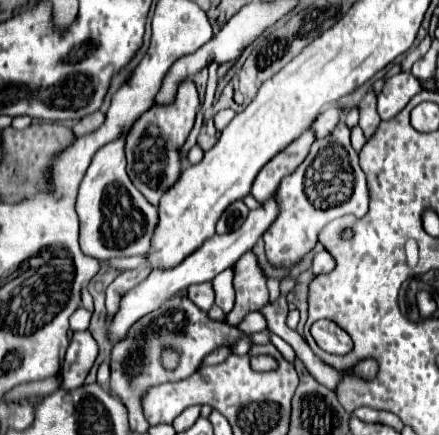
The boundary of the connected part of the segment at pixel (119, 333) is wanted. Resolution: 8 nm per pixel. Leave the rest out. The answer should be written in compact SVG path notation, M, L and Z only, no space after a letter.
M270 198L268 202L262 204L262 208L258 210L250 210L250 216L246 218L246 222L240 226L240 230L234 230L230 234L224 236L212 236L210 240L206 240L206 244L202 244L202 248L198 248L198 252L192 252L190 256L186 256L186 260L182 260L182 264L174 266L174 268L156 268L150 272L150 276L138 284L134 290L130 290L122 302L120 302L120 310L116 312L116 316L112 318L112 322L108 324L108 334L118 338L124 338L128 328L140 320L142 316L154 312L164 300L168 300L174 292L180 292L182 288L188 288L192 284L200 284L200 282L208 282L212 280L216 274L220 274L222 270L234 266L248 250L252 250L252 246L256 244L256 240L268 230L268 226L274 222L278 214L278 206L274 202L274 198Z

